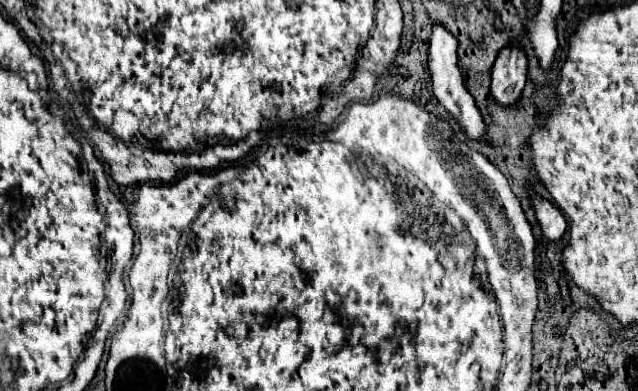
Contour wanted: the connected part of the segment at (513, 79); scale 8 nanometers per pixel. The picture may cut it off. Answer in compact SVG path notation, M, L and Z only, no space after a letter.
M517 45L501 49L491 69L491 95L493 99L509 107L521 99L521 91L527 83L527 57Z

